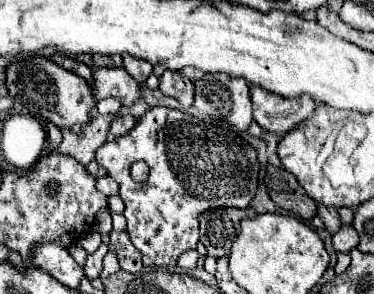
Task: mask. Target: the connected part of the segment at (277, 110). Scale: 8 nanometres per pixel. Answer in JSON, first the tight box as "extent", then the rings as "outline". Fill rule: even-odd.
{"extent":[250,86,316,136],"outline":[[[258,86],[250,88],[252,104],[254,104],[254,120],[268,132],[274,132],[278,136],[284,136],[298,124],[306,122],[314,110],[316,104],[312,98],[278,98],[276,94],[270,94],[268,90],[262,90]]]}

